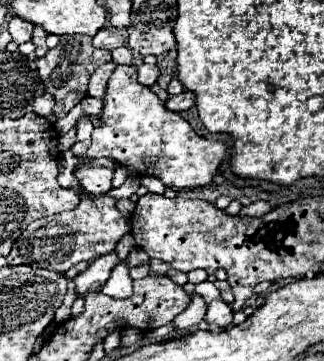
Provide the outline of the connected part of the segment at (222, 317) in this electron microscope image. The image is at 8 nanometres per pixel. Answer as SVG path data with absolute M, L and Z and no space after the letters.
M213 300L207 306L207 314L205 314L205 322L213 328L225 328L231 324L233 312L229 308L229 304L225 304L223 300Z

